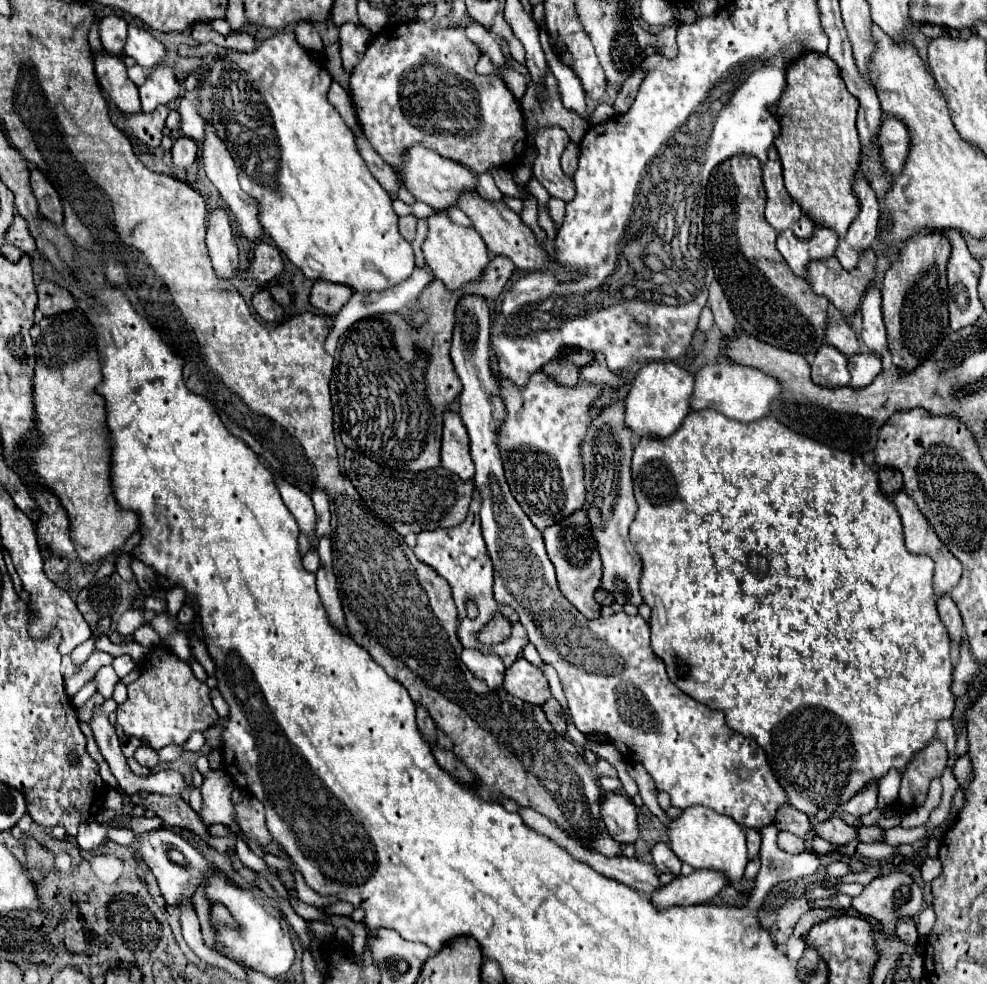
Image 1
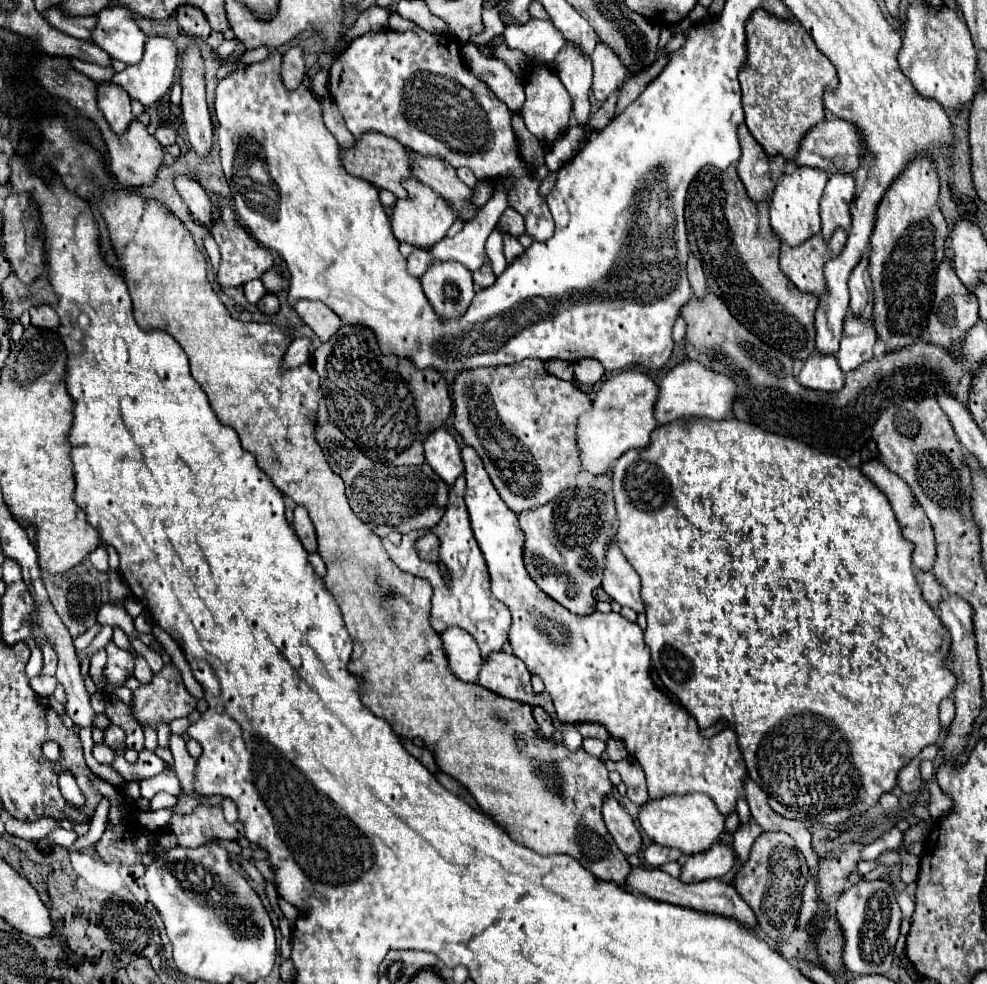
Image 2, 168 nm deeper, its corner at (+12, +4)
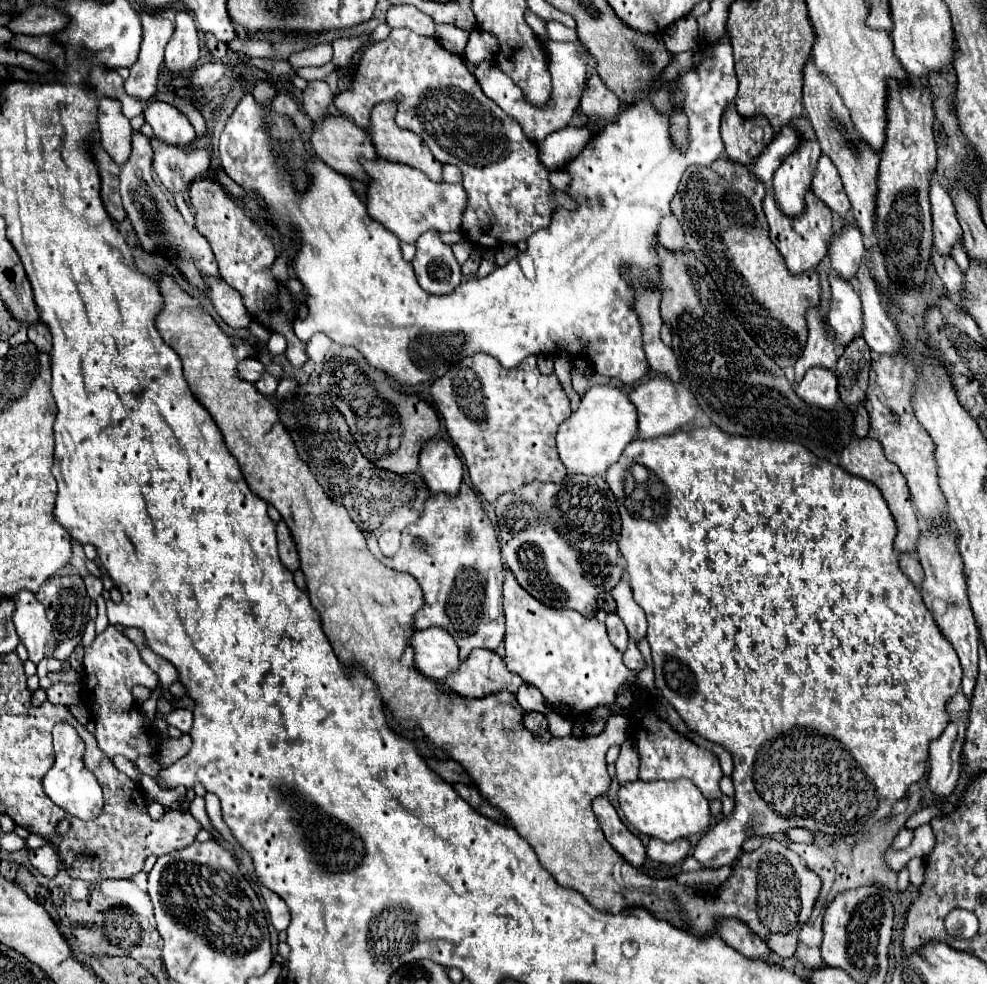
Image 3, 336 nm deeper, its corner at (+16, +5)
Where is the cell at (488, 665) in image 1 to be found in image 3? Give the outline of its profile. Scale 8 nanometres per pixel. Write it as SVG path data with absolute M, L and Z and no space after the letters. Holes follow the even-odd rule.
M430 627L412 633L414 665L428 679L444 679L448 673L456 671L460 665L458 647L452 635L440 627Z

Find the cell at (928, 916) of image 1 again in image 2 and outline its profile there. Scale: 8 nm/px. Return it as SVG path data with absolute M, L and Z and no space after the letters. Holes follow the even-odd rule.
M898 892L898 904L900 904L900 908L902 908L904 918L910 920L912 914L914 914L914 900L908 896L908 892Z

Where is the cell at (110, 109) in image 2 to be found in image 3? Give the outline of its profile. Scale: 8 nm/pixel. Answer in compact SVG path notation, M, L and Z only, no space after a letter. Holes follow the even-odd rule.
M102 97L98 103L98 129L100 129L100 143L104 151L118 163L126 163L130 157L130 139L132 127L130 121L124 119L120 113L120 103L108 97Z

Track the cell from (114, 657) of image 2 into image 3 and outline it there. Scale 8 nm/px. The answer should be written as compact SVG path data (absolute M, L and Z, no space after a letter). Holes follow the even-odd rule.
M114 625L98 635L84 649L84 681L82 681L82 699L92 713L92 721L96 723L94 737L102 753L112 759L114 755L124 755L130 761L136 761L140 755L154 755L154 731L144 725L140 707L132 697L134 685L158 687L158 675L142 661L140 649L124 637Z

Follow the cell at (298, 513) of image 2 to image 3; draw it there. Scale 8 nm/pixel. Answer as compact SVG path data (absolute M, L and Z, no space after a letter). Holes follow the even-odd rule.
M284 521L276 523L276 535L278 535L278 553L280 553L280 561L284 563L286 569L290 569L292 573L300 567L300 559L298 559L298 551L296 545L288 533L288 527Z

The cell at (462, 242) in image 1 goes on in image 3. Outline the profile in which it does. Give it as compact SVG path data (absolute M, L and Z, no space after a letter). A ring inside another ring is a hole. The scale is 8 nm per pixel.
M376 157L376 161L360 159L370 183L366 191L368 215L392 231L400 241L414 243L424 231L460 231L462 211L466 207L466 191L462 185L432 183L422 171L404 167L404 163L388 163L388 159Z

